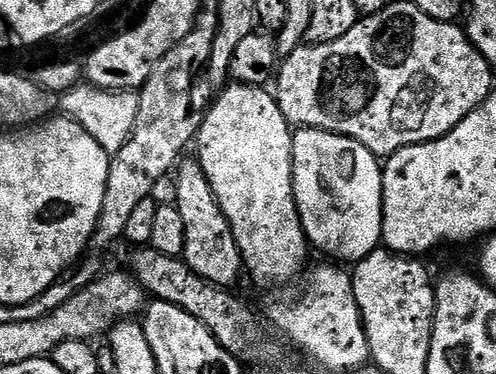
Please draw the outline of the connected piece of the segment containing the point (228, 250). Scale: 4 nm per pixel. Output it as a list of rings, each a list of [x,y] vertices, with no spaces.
[[[184,158],[175,169],[176,197],[174,203],[178,214],[182,214],[182,223],[186,226],[186,246],[182,259],[188,263],[190,270],[212,284],[232,286],[242,273],[242,261],[238,242],[230,230],[230,222],[226,214],[222,214],[222,206],[218,206],[218,198],[214,198],[214,190],[210,190],[210,182],[202,170],[199,159]]]

